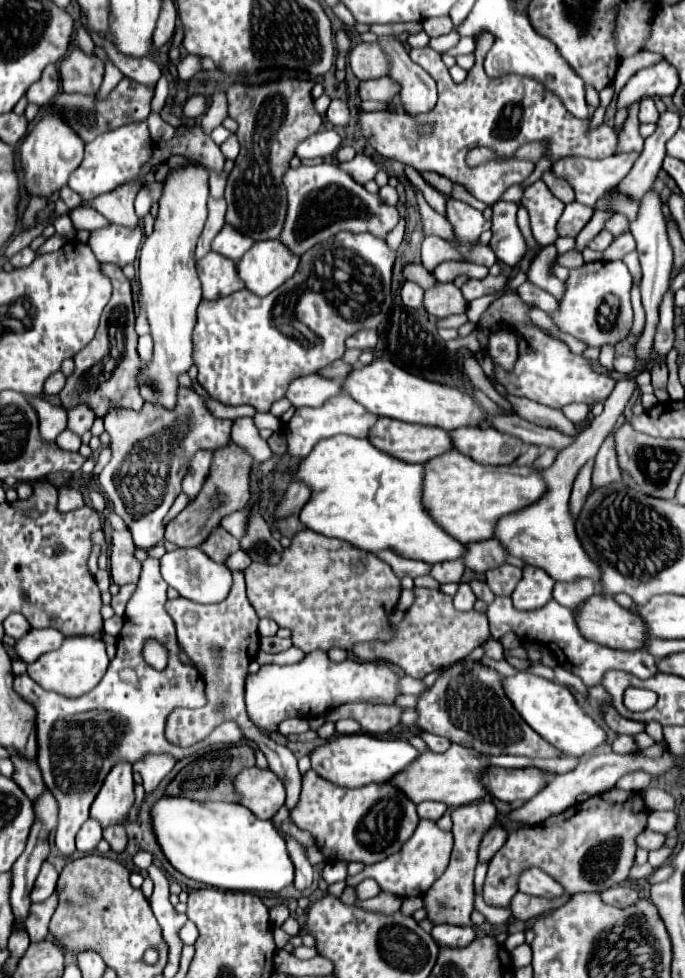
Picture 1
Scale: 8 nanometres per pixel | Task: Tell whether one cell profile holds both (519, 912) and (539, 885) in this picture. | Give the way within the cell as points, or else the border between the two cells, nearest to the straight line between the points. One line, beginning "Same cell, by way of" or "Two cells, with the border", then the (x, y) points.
Two cells, with the border (519, 892), (524, 892), (525, 894), (530, 894), (531, 896), (545, 898), (556, 898), (560, 895), (563, 895), (564, 893)

